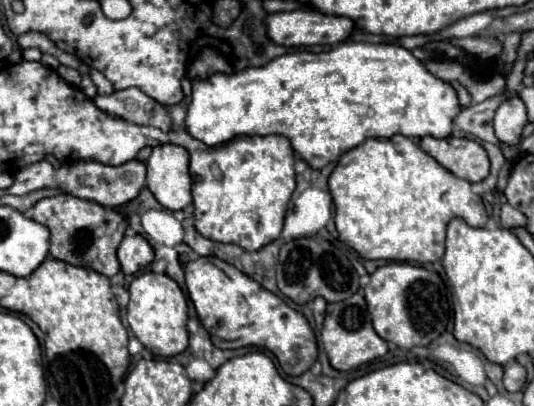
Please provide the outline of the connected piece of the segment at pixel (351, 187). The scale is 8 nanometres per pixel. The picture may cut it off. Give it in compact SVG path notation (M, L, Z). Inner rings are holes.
M406 136L392 138L368 138L360 146L348 150L338 160L338 166L330 174L330 194L336 204L336 230L340 240L354 248L366 260L388 260L388 262L438 262L444 256L446 226L452 218L466 220L472 228L486 226L484 202L472 192L470 182L454 176L430 154L426 154L414 140Z

